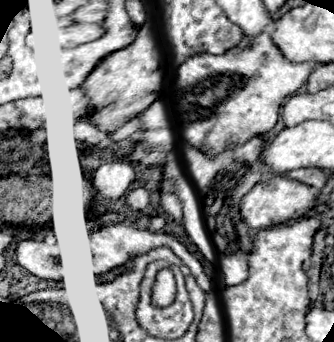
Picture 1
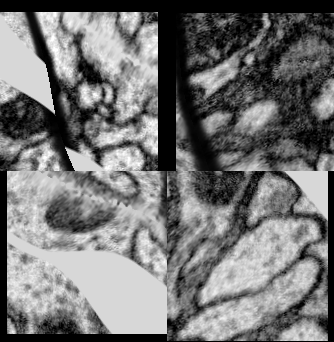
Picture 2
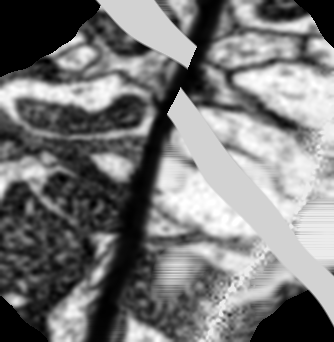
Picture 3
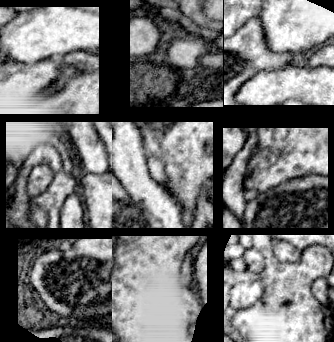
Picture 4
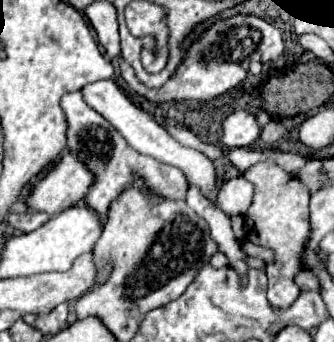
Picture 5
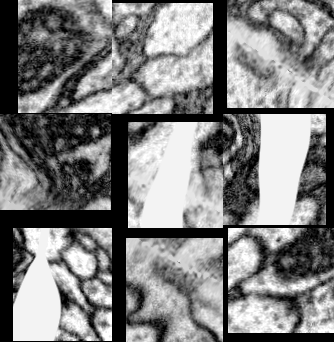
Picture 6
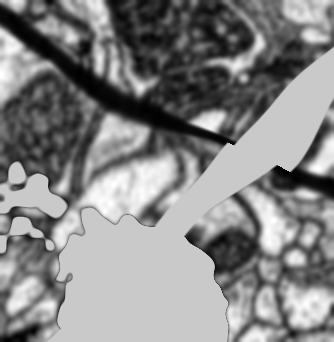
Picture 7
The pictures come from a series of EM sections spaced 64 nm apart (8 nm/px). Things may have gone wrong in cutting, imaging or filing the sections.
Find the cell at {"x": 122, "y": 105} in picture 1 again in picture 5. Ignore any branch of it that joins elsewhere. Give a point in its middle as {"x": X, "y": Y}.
{"x": 278, "y": 219}

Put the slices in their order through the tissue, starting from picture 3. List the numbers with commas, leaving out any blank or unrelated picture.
3, 7, 6, 2, 4, 5, 1

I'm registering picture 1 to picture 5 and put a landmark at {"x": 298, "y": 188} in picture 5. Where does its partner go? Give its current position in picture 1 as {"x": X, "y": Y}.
{"x": 80, "y": 102}

